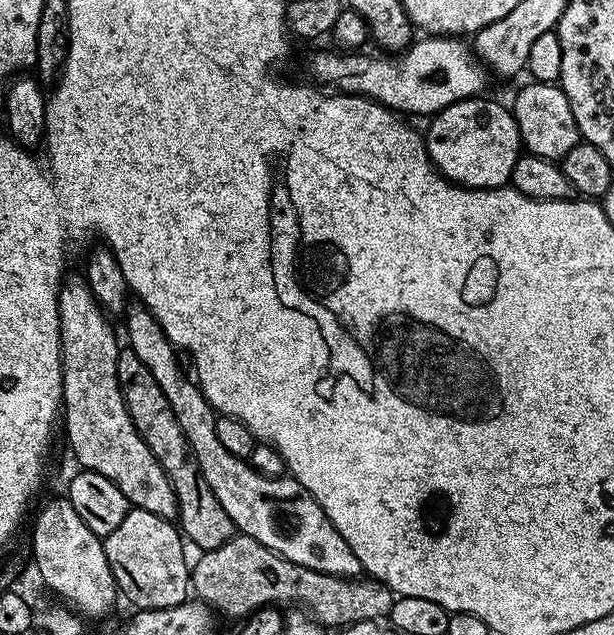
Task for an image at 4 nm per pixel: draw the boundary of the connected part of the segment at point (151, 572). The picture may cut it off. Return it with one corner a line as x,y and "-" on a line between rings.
130,509
127,517
119,521
119,529
104,536
103,542
107,561
113,571
114,581
120,594
126,595
134,603
134,608
161,610
186,601
191,591
191,563
190,560
185,560
186,544
183,542
183,536
170,520
159,517
155,513
147,513
147,509

